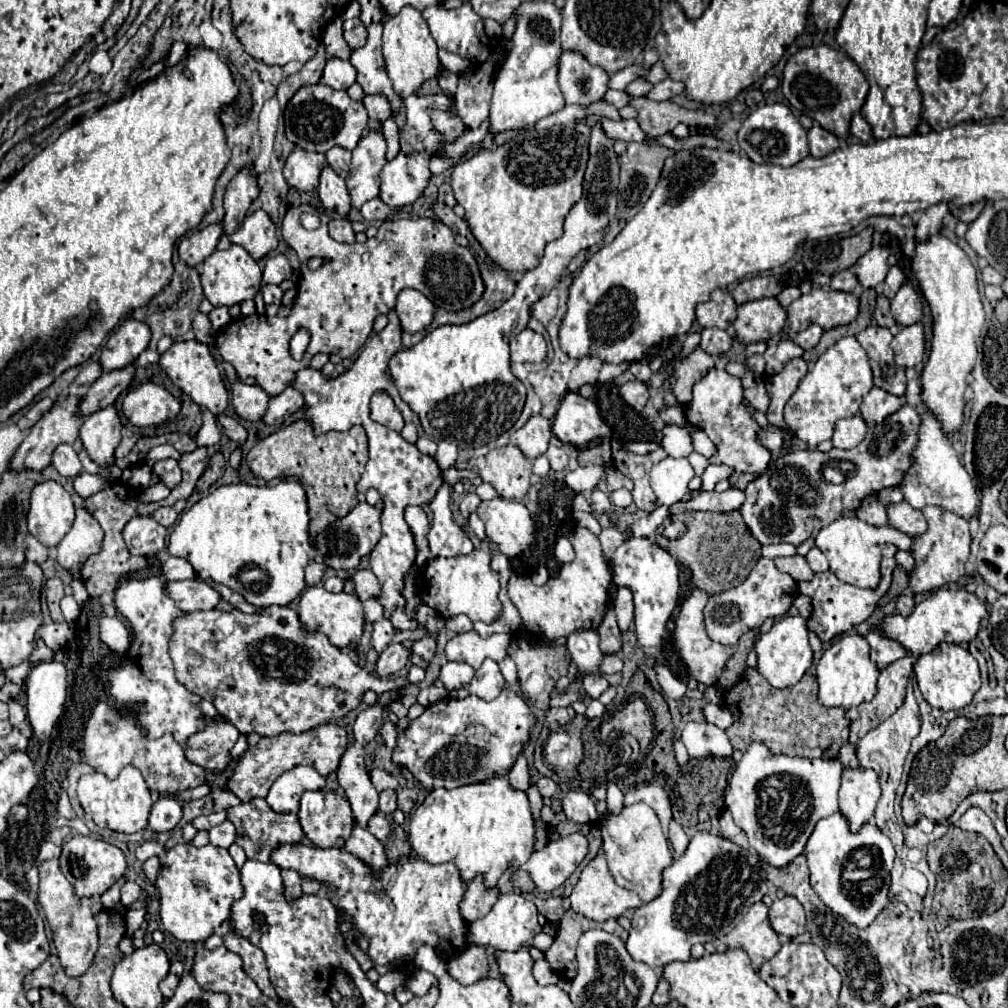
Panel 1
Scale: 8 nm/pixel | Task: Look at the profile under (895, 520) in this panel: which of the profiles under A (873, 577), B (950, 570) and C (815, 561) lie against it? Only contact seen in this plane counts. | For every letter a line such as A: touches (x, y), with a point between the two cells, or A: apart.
A: touches (899, 530)
B: touches (926, 523)
C: apart

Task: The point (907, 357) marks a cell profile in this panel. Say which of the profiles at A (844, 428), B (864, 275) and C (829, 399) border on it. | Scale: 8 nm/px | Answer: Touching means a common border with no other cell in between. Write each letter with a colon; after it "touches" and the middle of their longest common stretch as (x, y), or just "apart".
A: apart
B: apart
C: apart

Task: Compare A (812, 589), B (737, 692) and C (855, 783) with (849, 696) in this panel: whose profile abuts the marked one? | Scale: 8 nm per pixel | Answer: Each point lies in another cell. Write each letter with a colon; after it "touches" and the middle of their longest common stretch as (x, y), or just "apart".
A: touches (840, 635)
B: touches (819, 699)
C: apart

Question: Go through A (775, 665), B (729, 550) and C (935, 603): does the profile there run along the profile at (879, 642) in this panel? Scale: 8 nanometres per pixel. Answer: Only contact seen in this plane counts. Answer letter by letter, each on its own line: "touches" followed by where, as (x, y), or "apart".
A: apart
B: apart
C: touches (892, 638)

